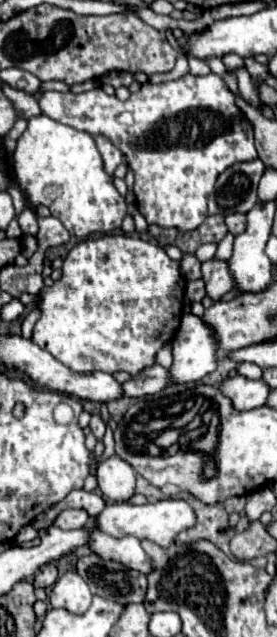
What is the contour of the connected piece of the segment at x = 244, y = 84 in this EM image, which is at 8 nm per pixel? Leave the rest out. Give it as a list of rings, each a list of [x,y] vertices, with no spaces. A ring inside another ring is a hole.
[[[240,66],[240,68],[234,70],[234,74],[236,74],[236,78],[238,78],[238,88],[240,88],[242,98],[244,98],[246,102],[258,106],[260,100],[258,100],[258,94],[254,92],[254,80],[252,80],[252,76],[248,74],[248,70]]]

